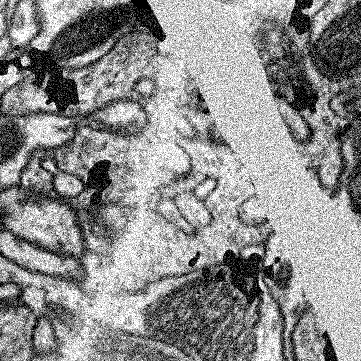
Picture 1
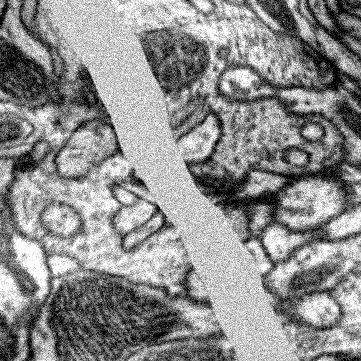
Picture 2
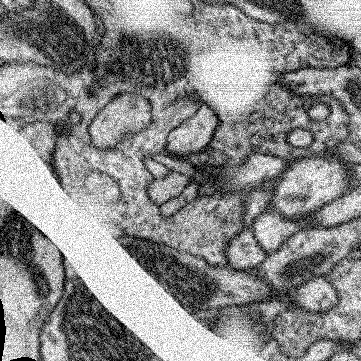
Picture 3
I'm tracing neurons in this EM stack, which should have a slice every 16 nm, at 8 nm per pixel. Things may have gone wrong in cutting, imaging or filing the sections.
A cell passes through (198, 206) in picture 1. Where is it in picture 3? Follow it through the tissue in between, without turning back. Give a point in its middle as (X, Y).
(160, 191)

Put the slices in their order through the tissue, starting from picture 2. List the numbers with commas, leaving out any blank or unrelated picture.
2, 3, 1

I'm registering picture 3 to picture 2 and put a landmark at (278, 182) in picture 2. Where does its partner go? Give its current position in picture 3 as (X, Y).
(278, 165)

